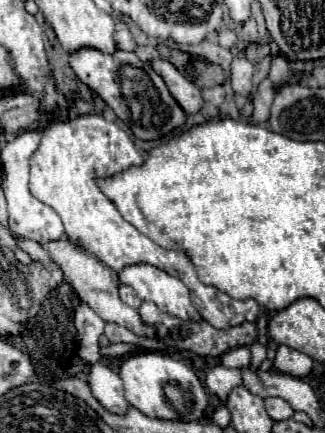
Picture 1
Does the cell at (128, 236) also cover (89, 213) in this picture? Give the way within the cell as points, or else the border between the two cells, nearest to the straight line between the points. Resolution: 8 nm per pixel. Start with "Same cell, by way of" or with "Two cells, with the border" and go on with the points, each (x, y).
Same cell, by way of (106, 229)

